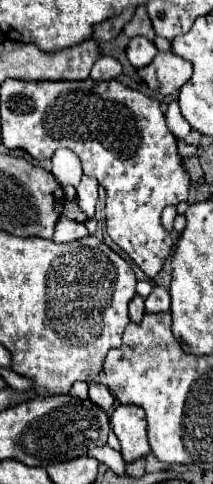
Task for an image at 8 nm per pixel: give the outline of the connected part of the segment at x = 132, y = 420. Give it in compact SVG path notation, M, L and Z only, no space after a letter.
M120 404L112 412L112 430L122 444L124 462L146 458L150 454L150 444L146 436L146 414L134 404Z

